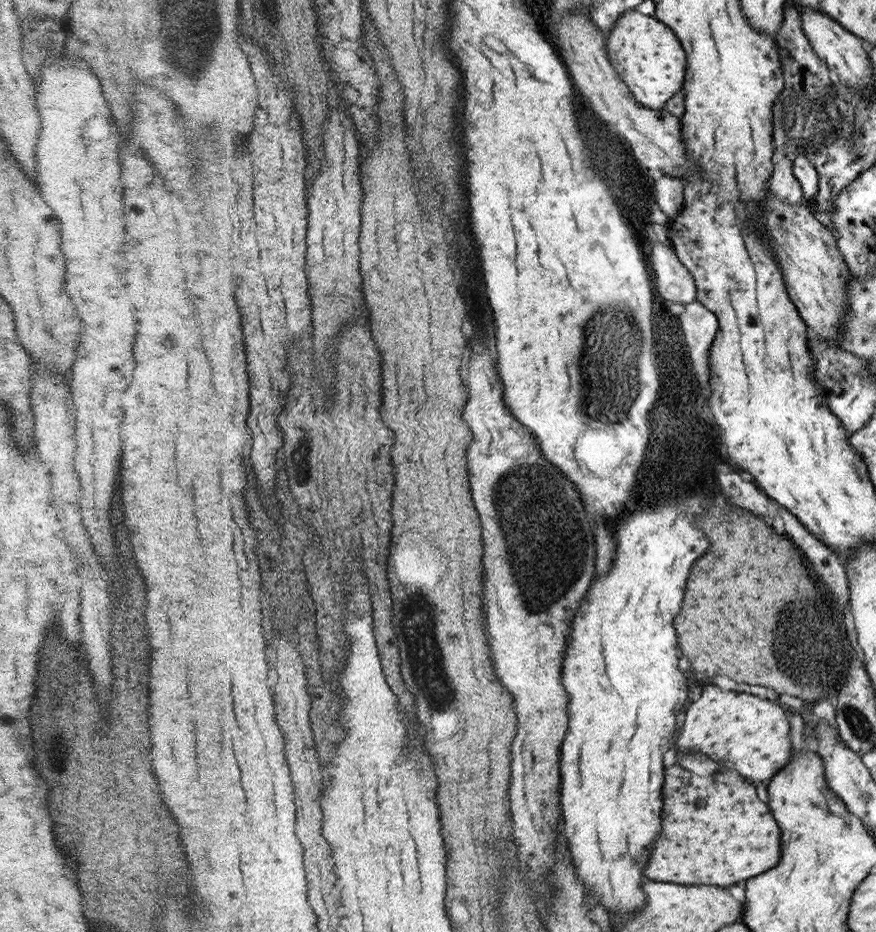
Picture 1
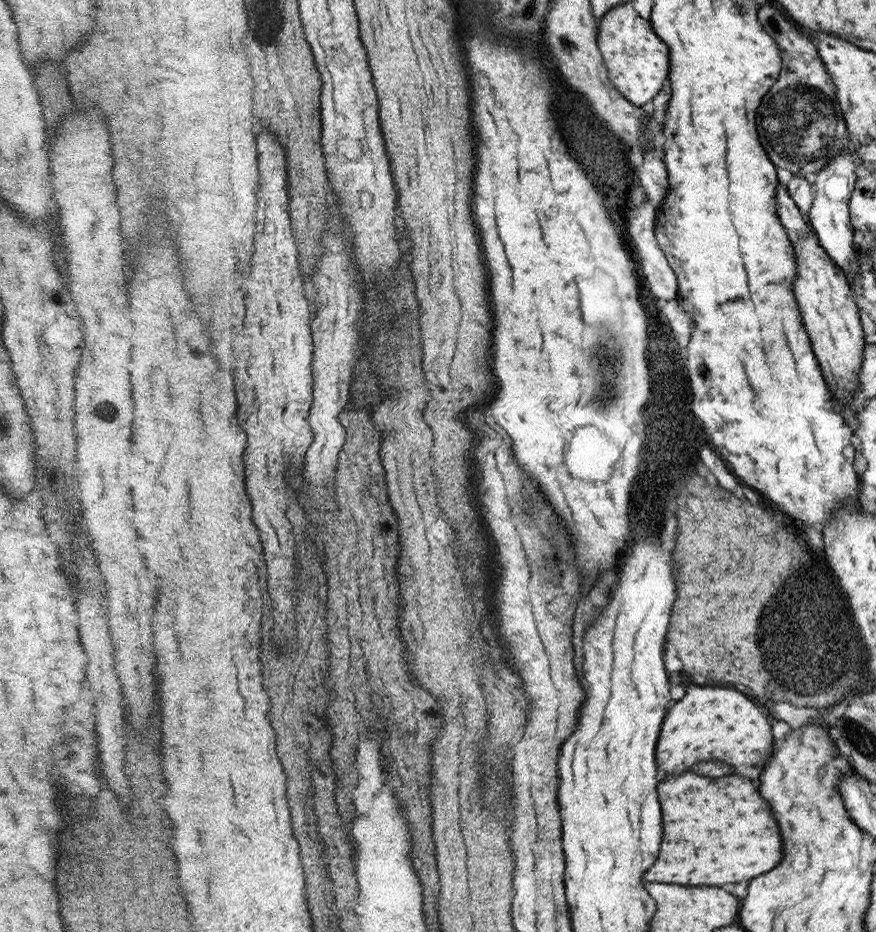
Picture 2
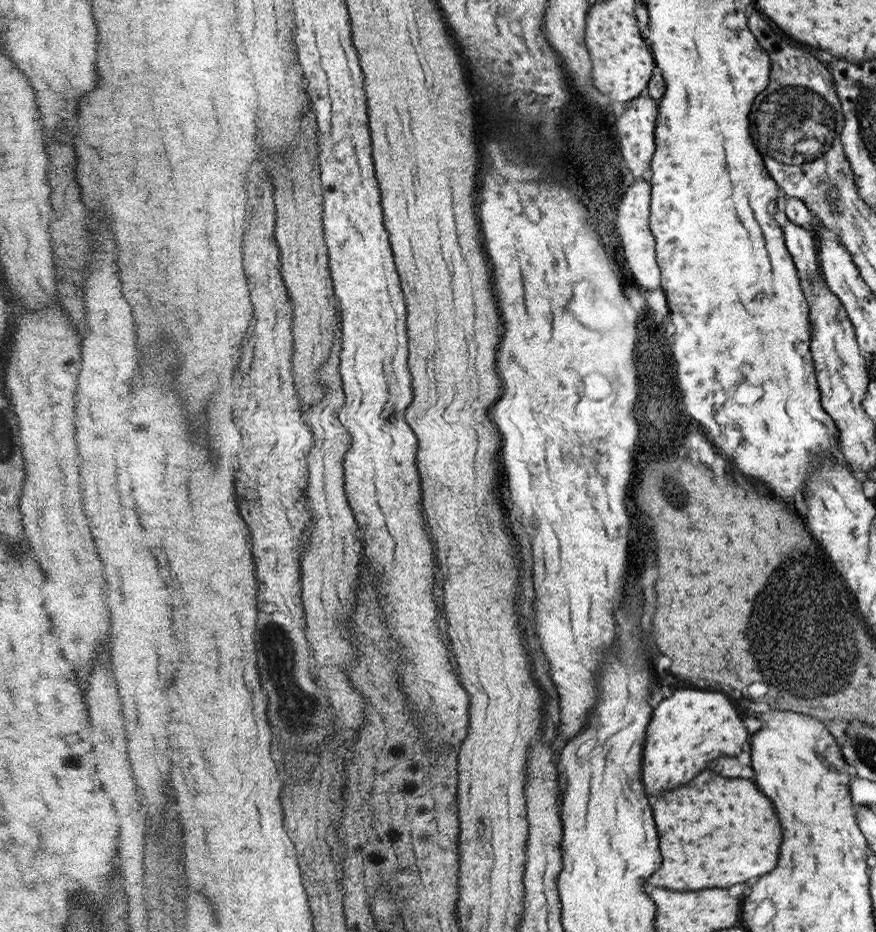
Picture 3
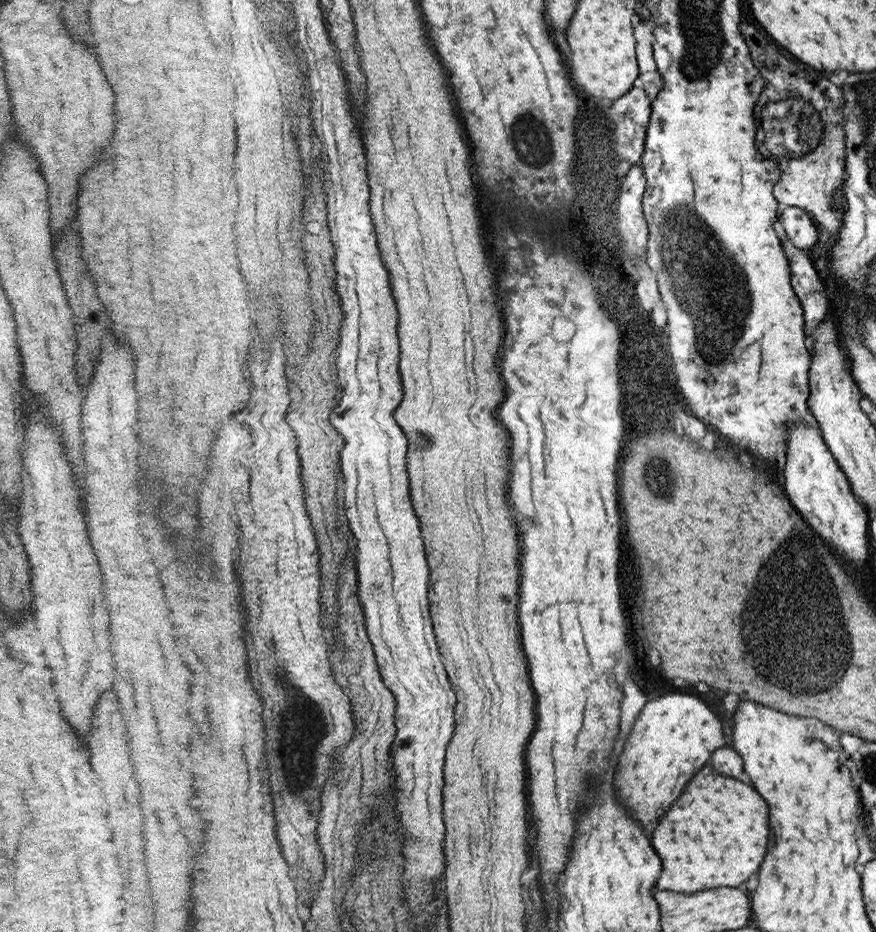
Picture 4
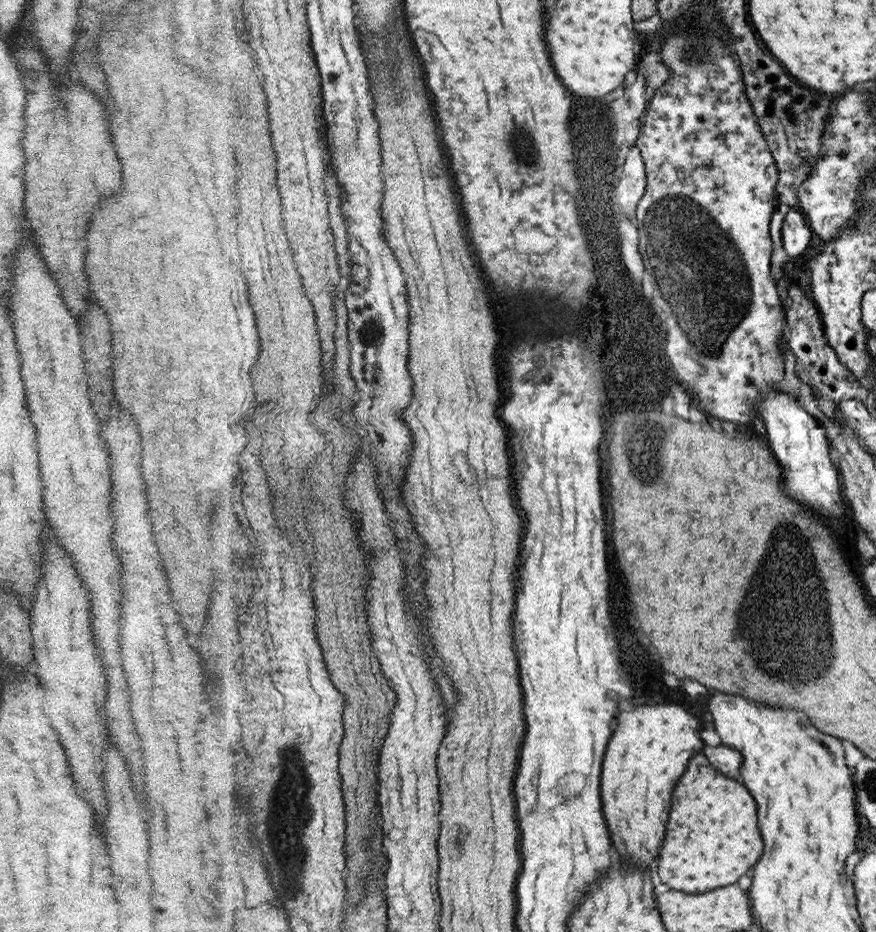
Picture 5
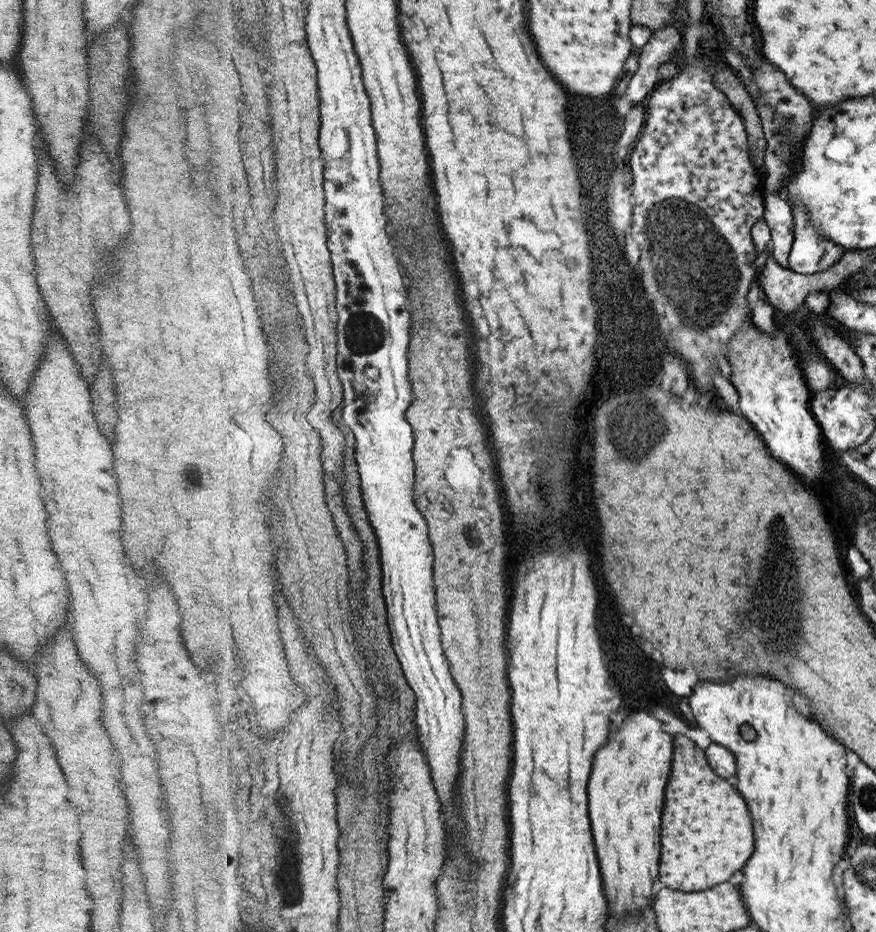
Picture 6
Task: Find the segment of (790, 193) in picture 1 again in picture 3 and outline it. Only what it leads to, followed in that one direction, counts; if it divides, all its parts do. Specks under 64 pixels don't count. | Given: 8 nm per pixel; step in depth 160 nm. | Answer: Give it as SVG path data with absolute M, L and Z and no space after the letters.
M784 210L774 215L778 226L784 230L786 248L793 258L800 281L810 281L820 271L817 250L814 247L814 232L806 231L789 222Z

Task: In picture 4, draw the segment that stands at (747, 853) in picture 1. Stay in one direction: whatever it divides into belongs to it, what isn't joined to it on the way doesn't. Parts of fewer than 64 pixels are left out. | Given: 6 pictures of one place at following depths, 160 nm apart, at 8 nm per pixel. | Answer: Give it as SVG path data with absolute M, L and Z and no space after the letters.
M706 766L652 834L652 842L656 836L658 854L666 862L658 888L692 894L704 888L738 886L758 872L768 850L768 834L768 804L764 798L752 786L724 778L712 766Z

